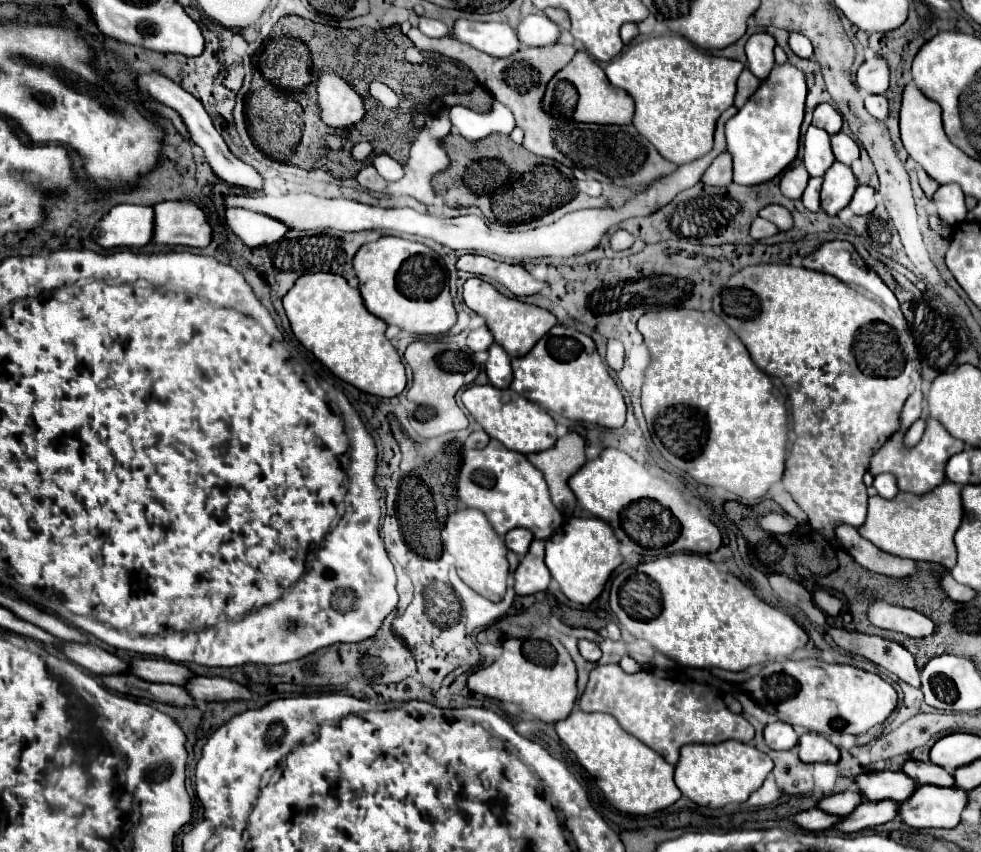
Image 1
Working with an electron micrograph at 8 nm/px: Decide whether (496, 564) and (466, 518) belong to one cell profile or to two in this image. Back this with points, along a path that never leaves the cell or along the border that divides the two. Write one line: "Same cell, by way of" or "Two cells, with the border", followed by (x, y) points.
Same cell, by way of (485, 540)

